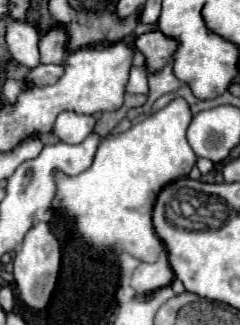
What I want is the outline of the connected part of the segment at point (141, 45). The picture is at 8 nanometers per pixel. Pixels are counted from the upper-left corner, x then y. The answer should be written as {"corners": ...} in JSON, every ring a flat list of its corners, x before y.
{"corners":[[152,30,136,36,134,44,146,58,144,68,148,74,160,72,168,62,172,62,174,52,178,48,178,40,172,36,164,36,164,32,160,30]]}

